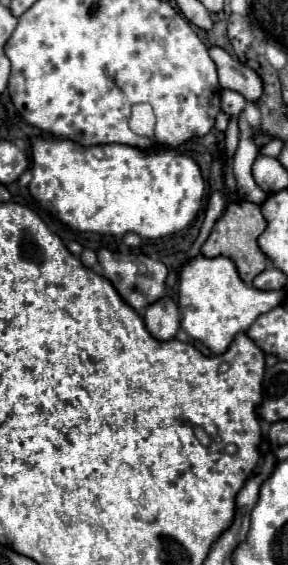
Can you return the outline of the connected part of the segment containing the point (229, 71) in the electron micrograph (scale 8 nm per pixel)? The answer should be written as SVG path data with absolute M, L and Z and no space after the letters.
M212 47L210 57L218 67L220 87L242 93L246 97L246 101L250 101L250 103L256 103L262 97L264 87L262 87L262 79L260 79L260 75L256 71L252 71L250 67L242 65L236 59L232 59L220 47Z

